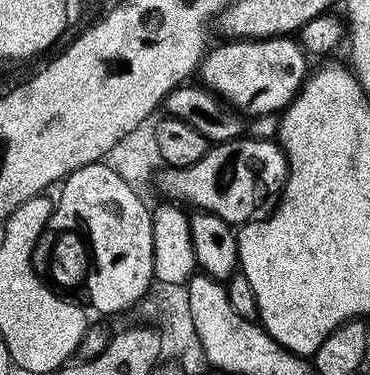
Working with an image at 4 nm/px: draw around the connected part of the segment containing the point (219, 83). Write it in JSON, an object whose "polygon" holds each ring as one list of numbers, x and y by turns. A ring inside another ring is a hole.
{"polygon":[[270,36,264,40,227,40,210,49,197,69,198,79,220,100,244,117,282,113,295,100,309,75,309,57,291,36]]}

